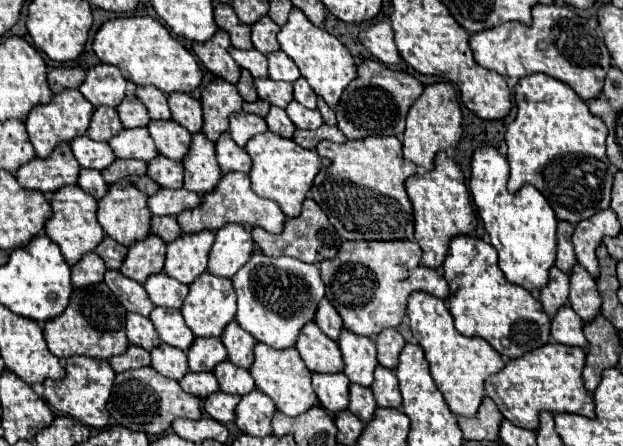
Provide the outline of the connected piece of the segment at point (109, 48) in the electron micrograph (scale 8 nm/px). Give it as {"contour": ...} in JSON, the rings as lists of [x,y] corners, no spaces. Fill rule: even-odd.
{"contour":[[[118,17],[100,27],[92,43],[102,63],[116,65],[136,85],[154,85],[162,93],[192,93],[202,83],[202,69],[196,57],[176,41],[170,31],[152,17]]]}

